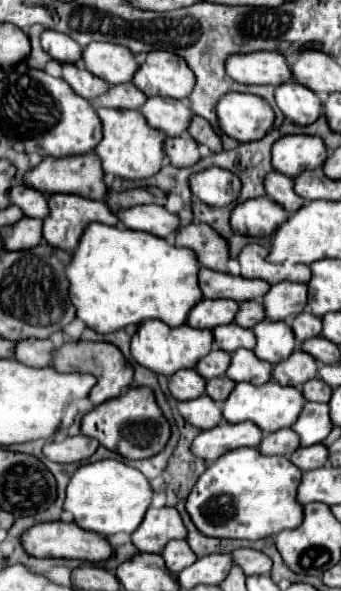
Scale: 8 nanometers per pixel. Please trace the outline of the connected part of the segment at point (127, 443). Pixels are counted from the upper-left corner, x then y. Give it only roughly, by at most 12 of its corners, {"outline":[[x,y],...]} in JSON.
{"outline":[[151,388],[87,412],[81,434],[127,460],[159,454],[171,424]]}

